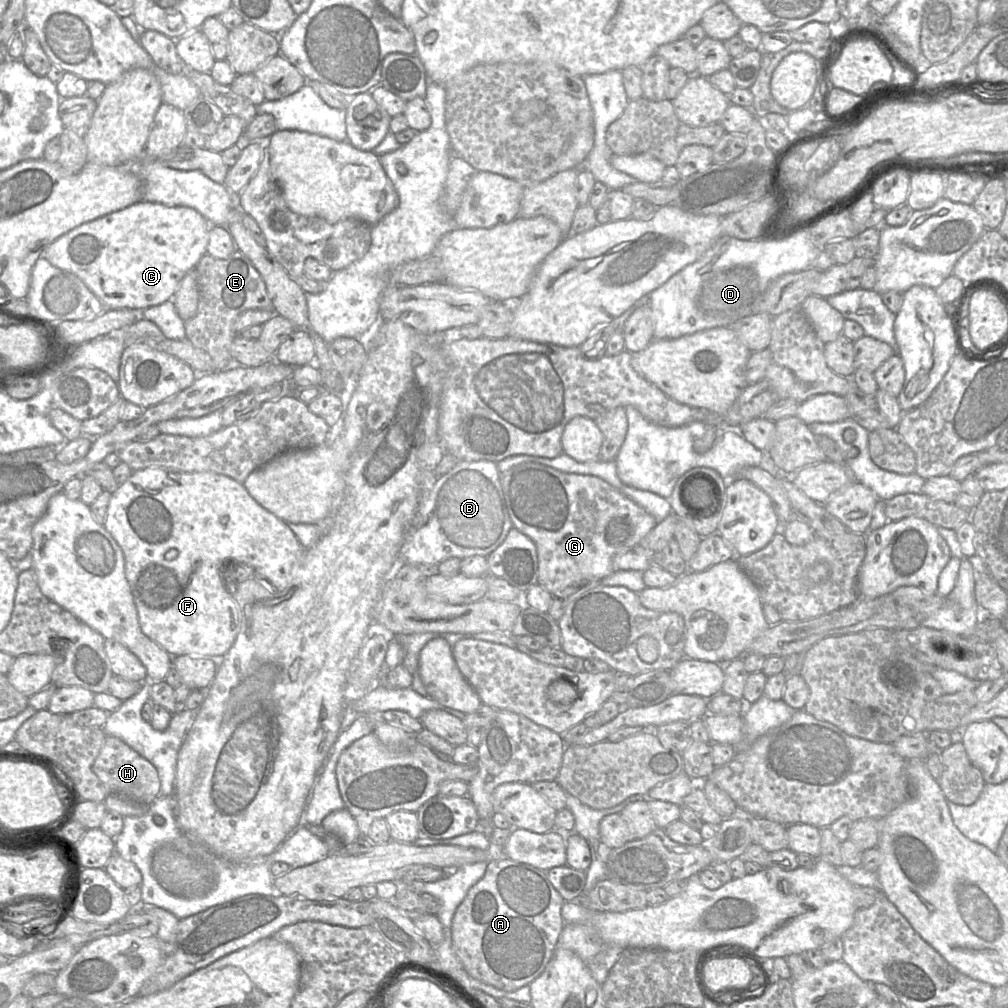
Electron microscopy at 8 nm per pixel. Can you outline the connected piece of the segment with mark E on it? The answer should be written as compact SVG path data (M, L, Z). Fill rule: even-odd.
M236 249L228 258L215 258L206 253L195 267L199 291L197 313L186 320L186 338L196 347L208 353L215 363L216 371L223 371L234 365L230 345L238 335L234 323L247 310L273 310L273 303L264 280L252 261Z

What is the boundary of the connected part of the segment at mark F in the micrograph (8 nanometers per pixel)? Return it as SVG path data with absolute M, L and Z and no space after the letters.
M144 468L133 471L131 476L111 494L103 526L123 551L125 575L134 598L142 632L172 657L190 655L217 660L223 658L233 645L240 631L239 607L229 592L229 583L231 582L227 575L227 568L237 567L237 565L227 564L228 561L241 559L244 566L251 566L251 572L256 573L256 580L266 580L269 591L281 591L289 585L305 550L290 527L283 520L262 507L248 493L242 483L214 472L186 473L163 468Z

